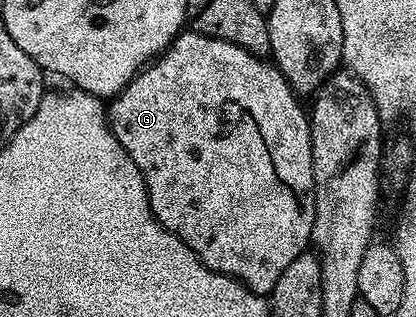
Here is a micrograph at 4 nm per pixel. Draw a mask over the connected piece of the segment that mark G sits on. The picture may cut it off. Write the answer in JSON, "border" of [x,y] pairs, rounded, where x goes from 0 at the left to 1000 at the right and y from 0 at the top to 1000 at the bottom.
{"border":[[[440,95],[409,145],[341,215],[322,240],[317,259],[272,303],[260,325],[260,372],[264,379],[264,416],[298,457],[308,495],[327,508],[337,546],[351,574],[351,606],[365,672],[500,849],[510,849],[522,868],[555,868],[558,877],[587,896],[599,918],[618,931],[647,934],[649,915],[673,886],[673,861],[712,823],[748,776],[750,710],[755,707],[755,562],[750,558],[750,445],[745,442],[745,366],[733,334],[724,338],[719,303],[692,268],[683,230],[671,211],[661,211],[647,183],[596,167],[596,155],[577,155],[577,142],[558,142],[548,129],[529,129],[519,117],[486,110],[478,98]]]}

